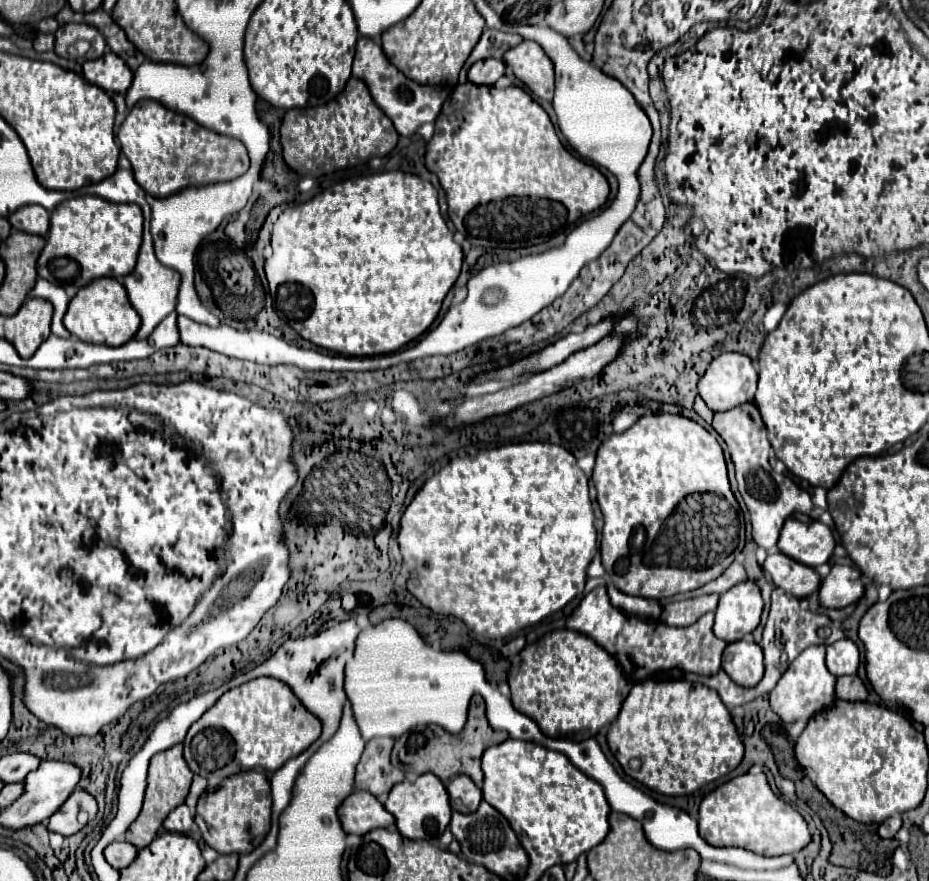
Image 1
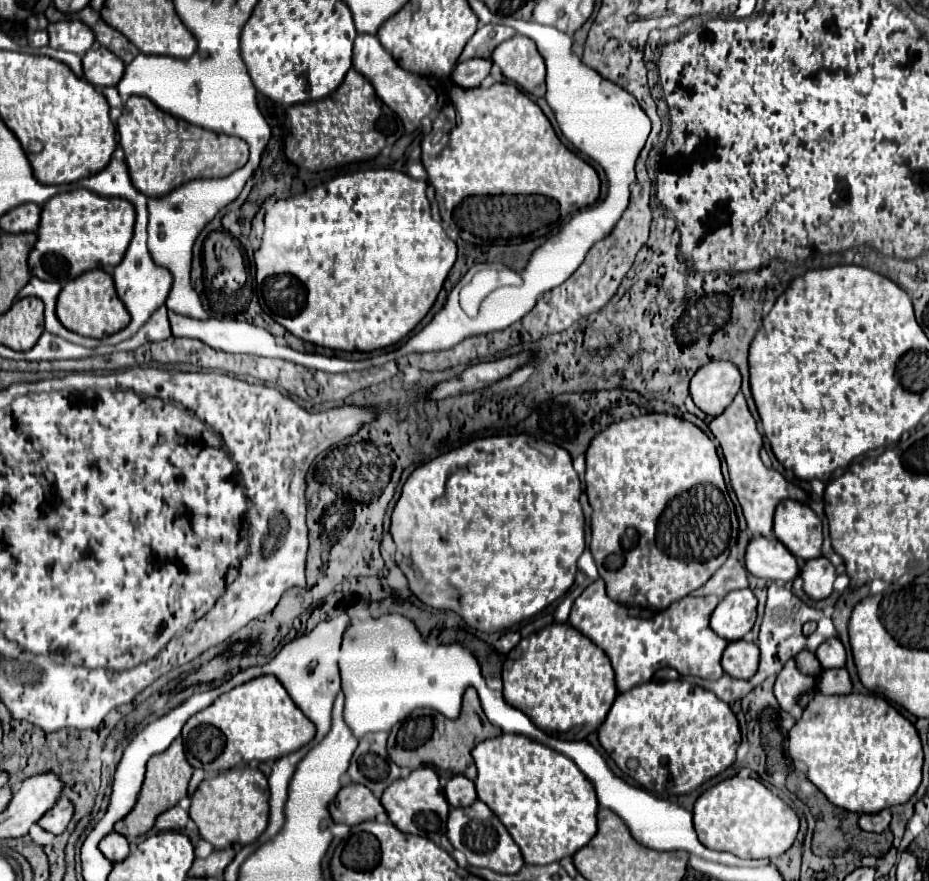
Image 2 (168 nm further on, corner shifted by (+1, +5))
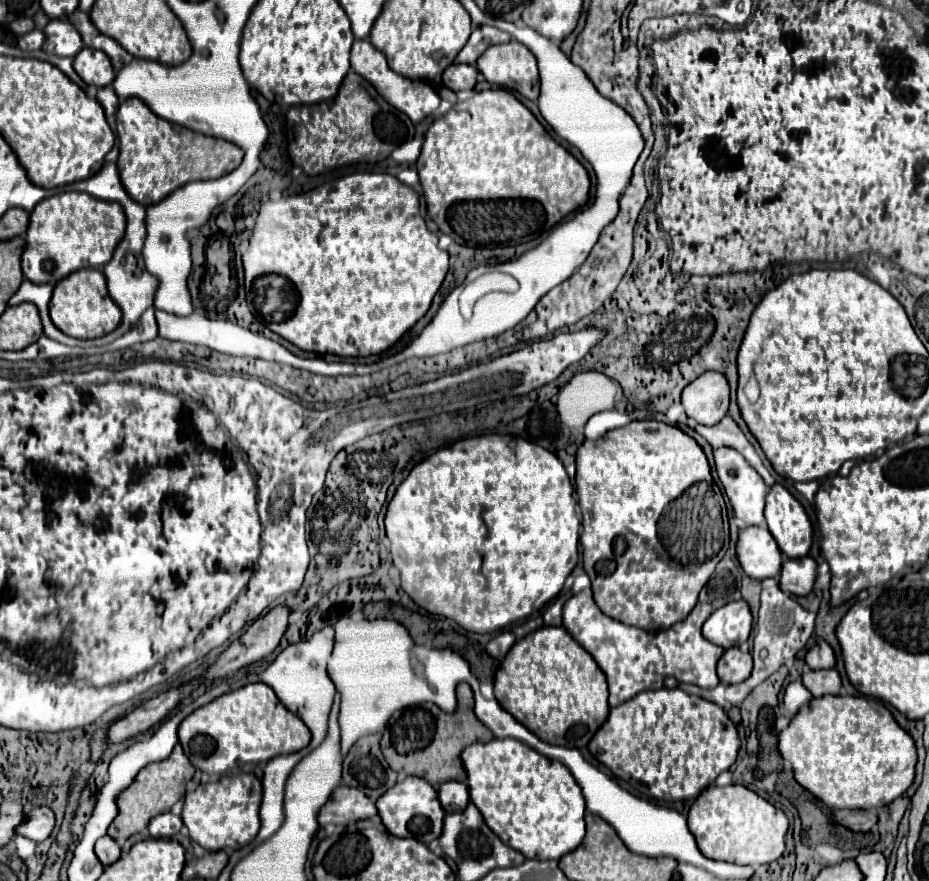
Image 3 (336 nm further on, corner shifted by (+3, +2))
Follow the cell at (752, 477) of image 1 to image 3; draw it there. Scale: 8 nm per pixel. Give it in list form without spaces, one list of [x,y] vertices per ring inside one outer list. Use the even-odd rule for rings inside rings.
[[[727,446],[715,450],[715,466],[735,516],[747,526],[763,526],[767,484],[757,470],[737,450]]]

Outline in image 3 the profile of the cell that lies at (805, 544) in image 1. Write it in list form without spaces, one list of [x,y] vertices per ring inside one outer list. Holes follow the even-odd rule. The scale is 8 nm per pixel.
[[[775,484],[767,494],[765,520],[787,558],[809,556],[813,546],[813,524],[805,508],[781,484]]]

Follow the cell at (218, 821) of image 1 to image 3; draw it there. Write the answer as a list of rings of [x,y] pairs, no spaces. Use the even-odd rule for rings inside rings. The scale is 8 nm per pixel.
[[[231,774],[221,776],[215,782],[199,784],[197,790],[185,794],[183,822],[189,828],[189,836],[208,851],[239,850],[249,844],[259,832],[259,806],[261,806],[261,780],[255,774]]]

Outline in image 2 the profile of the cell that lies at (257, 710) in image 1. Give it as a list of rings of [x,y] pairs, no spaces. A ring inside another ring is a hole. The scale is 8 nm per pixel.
[[[263,675],[257,679],[251,679],[229,693],[223,693],[217,697],[207,709],[201,713],[195,713],[183,729],[183,745],[187,753],[187,761],[193,767],[199,767],[203,771],[227,771],[241,763],[249,763],[253,759],[257,761],[273,761],[287,753],[293,753],[307,745],[315,735],[315,725],[303,715],[303,711],[291,701],[283,685],[273,675]]]

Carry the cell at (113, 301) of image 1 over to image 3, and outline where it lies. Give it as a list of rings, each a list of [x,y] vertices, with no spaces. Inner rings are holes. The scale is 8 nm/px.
[[[83,268],[67,276],[67,280],[61,280],[53,290],[49,310],[53,324],[73,338],[99,338],[113,332],[121,322],[121,310],[107,292],[107,282],[103,272],[93,268],[87,270]]]

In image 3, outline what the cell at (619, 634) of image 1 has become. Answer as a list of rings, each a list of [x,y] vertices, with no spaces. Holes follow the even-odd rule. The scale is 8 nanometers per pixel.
[[[587,588],[565,602],[563,626],[605,672],[609,684],[609,706],[619,706],[643,690],[659,690],[665,676],[675,676],[679,682],[695,684],[701,688],[715,688],[719,684],[715,664],[721,658],[723,648],[711,644],[701,634],[701,626],[711,616],[711,612],[711,604],[699,602],[685,620],[673,624],[667,630],[649,632],[603,614],[593,600],[591,588]]]

